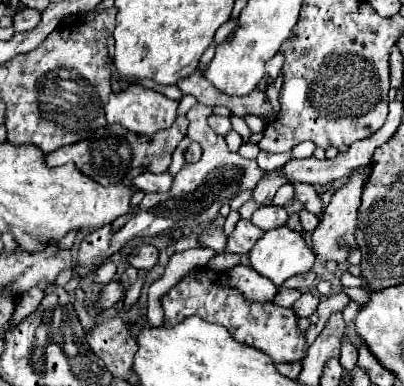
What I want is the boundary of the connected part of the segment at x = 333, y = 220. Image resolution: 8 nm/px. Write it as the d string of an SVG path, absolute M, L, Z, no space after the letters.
M357 177L357 181L347 181L341 189L335 191L325 213L319 217L319 225L311 233L311 245L313 245L315 257L321 263L327 263L327 261L343 263L343 261L347 261L351 251L359 249L357 239L355 239L355 231L357 231L357 209L361 203L361 185L363 183L365 183L363 177Z

